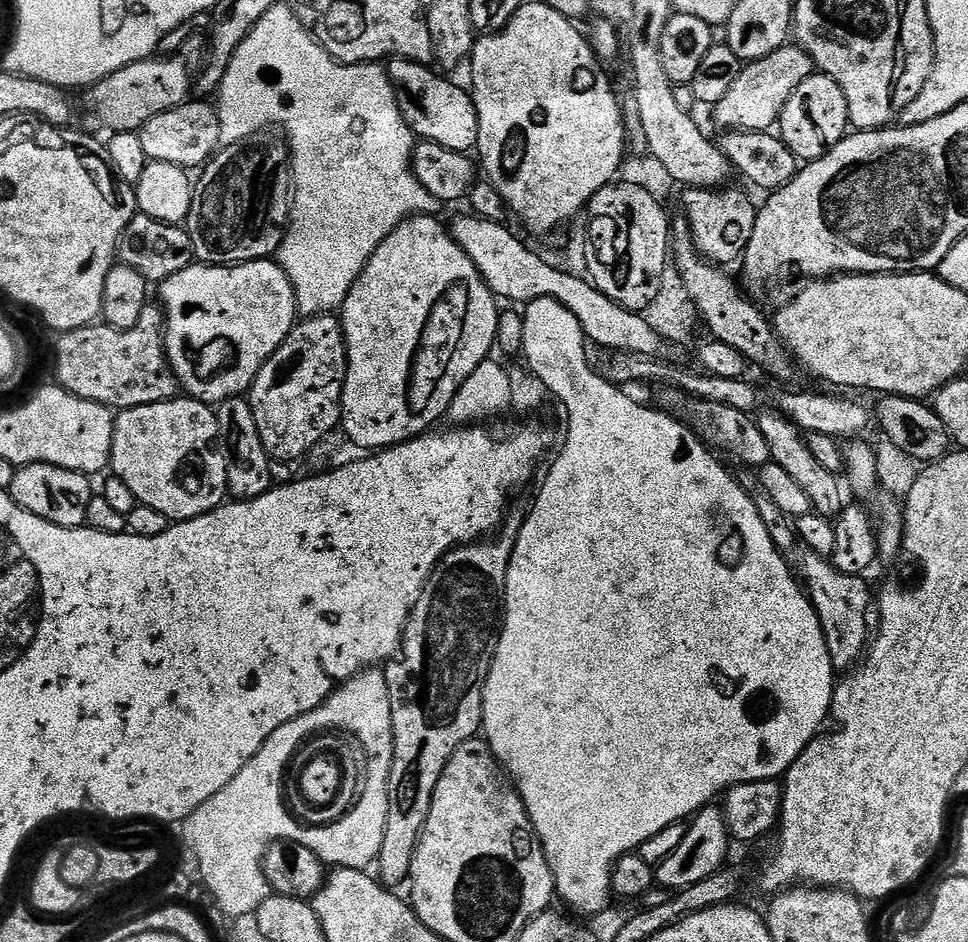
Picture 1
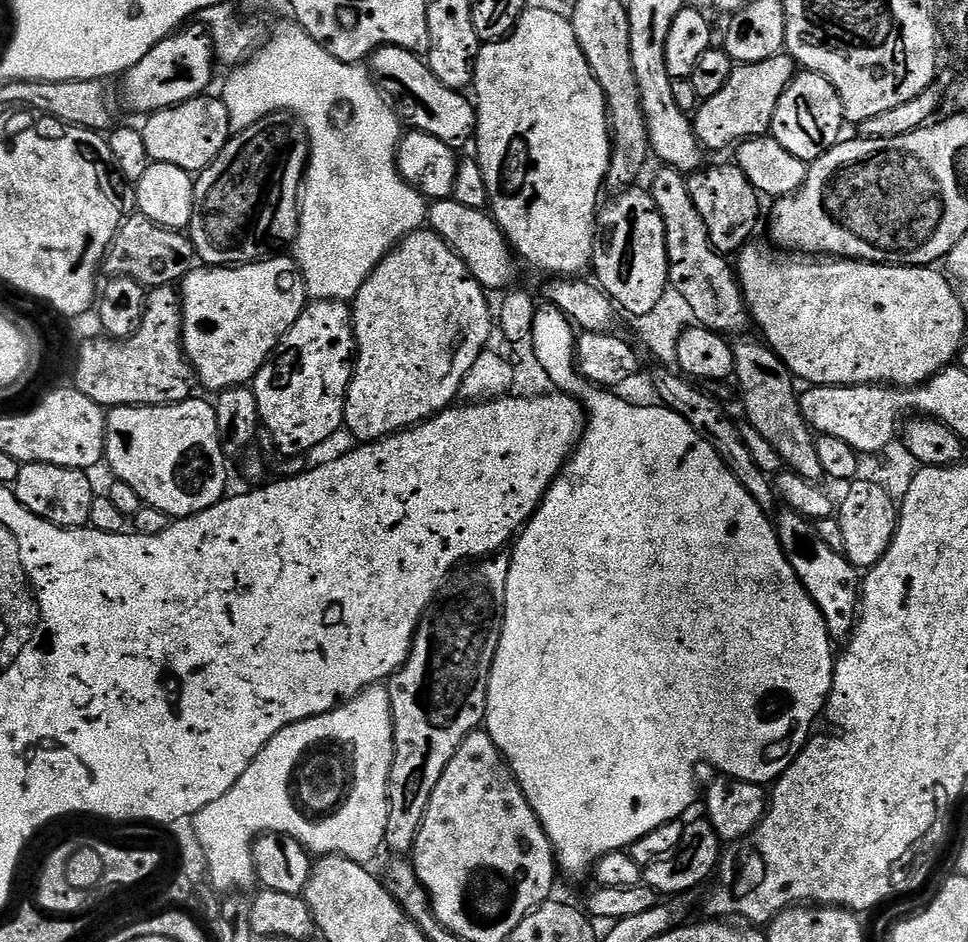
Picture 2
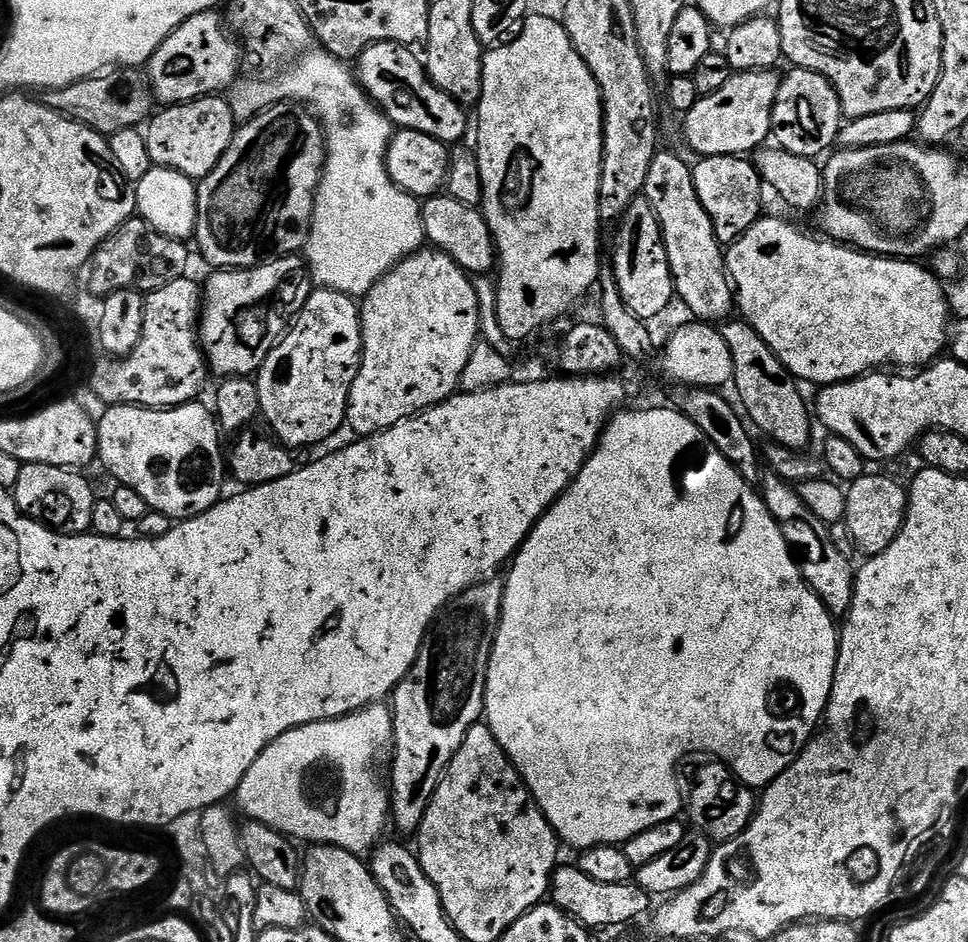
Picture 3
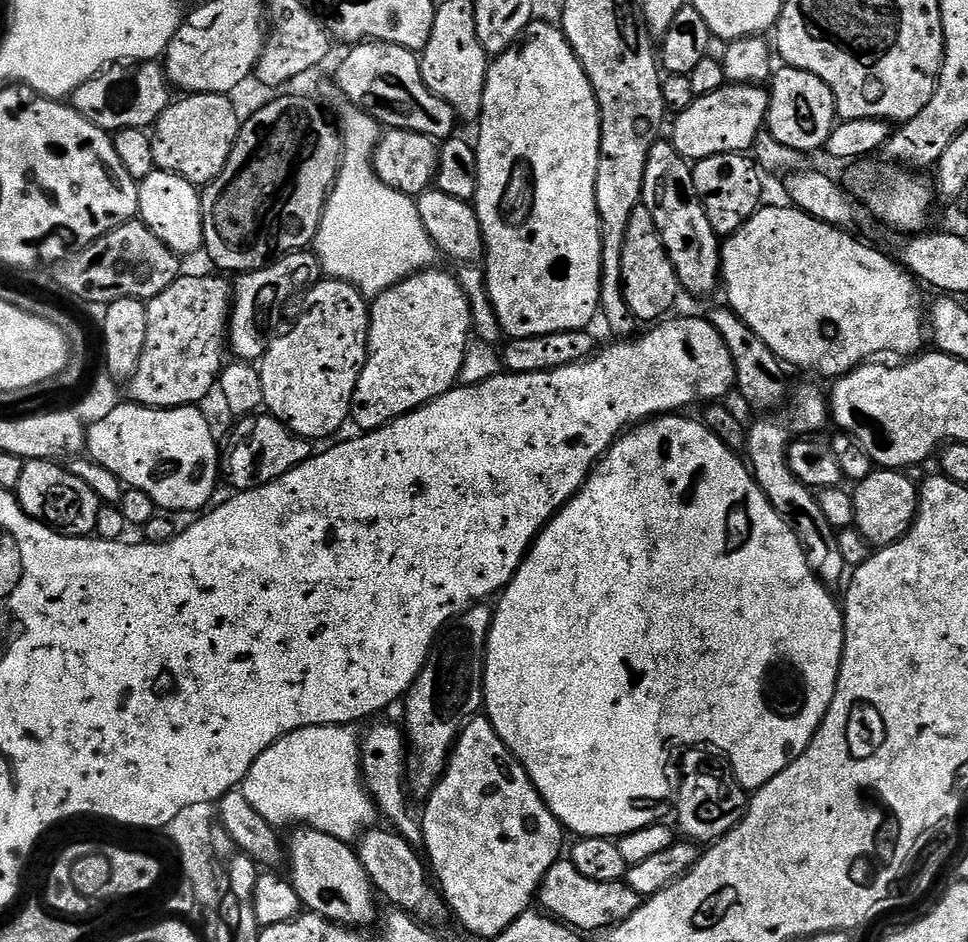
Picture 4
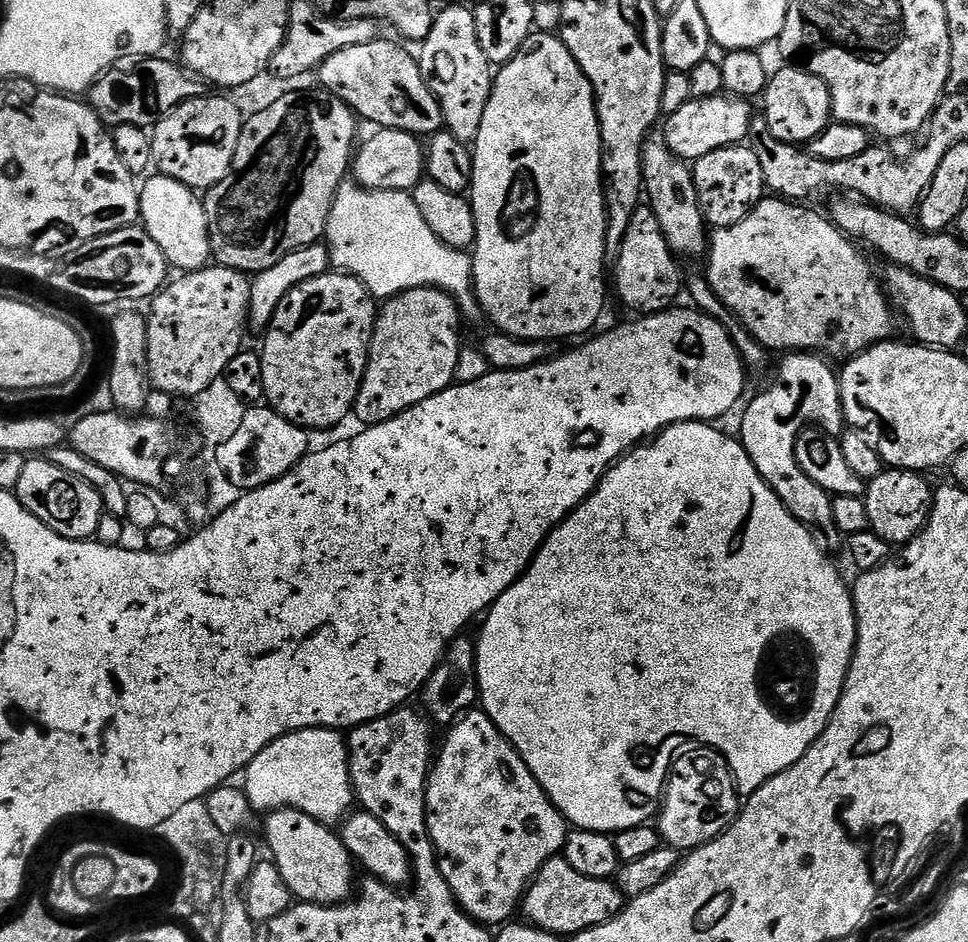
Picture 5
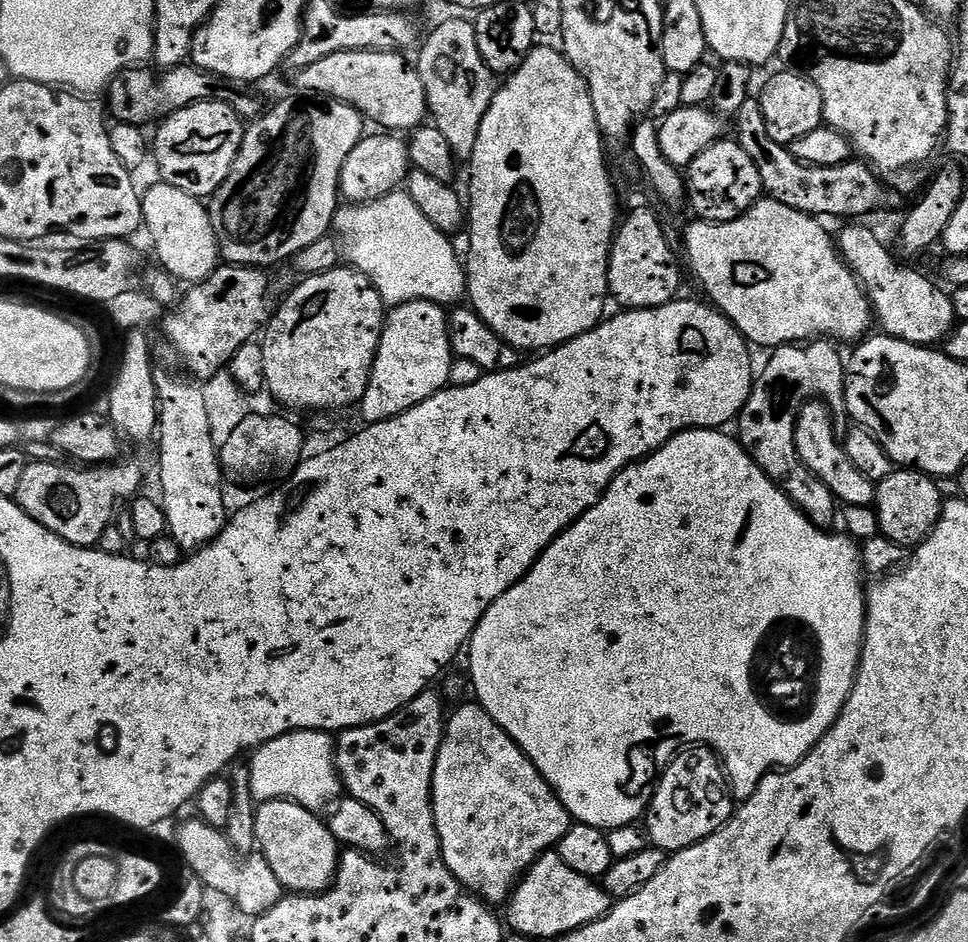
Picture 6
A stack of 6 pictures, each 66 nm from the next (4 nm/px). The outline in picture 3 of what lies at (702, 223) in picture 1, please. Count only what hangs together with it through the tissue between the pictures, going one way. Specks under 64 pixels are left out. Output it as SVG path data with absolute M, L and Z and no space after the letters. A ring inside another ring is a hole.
M706 156L697 159L691 170L698 201L710 216L714 234L721 245L733 244L761 219L760 207L764 204L766 188L751 159L744 156Z

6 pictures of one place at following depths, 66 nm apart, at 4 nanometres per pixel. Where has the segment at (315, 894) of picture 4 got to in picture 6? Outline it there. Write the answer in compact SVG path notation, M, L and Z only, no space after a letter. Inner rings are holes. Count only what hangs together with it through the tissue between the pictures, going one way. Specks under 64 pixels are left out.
M266 800L256 809L256 843L278 874L278 882L292 894L326 892L340 865L341 845L319 815L289 800Z

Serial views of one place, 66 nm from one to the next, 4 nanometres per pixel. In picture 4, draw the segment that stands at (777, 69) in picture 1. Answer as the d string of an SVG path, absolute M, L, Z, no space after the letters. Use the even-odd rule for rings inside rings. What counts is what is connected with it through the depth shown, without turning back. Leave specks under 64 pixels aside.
M725 83L714 94L697 96L696 101L679 113L672 124L670 141L677 154L695 162L714 154L747 153L755 145L760 132L765 131L768 118L769 93L754 84Z

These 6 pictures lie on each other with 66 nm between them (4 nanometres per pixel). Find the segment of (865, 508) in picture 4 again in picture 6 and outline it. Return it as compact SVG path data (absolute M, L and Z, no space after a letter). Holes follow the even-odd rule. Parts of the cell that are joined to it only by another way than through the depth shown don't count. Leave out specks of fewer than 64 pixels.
M894 470L890 478L876 485L876 517L880 535L892 543L900 544L907 550L915 549L934 530L944 509L945 497L940 496L940 488L933 477L915 470Z

